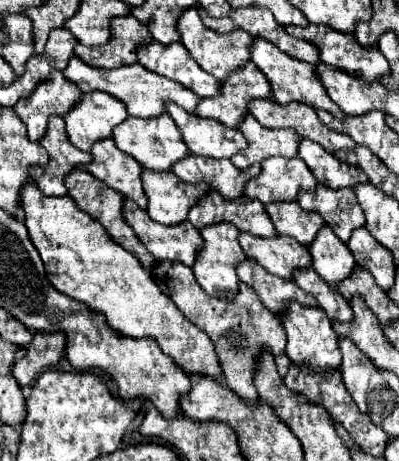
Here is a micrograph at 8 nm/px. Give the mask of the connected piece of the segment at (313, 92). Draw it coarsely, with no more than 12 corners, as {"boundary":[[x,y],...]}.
{"boundary":[[255,38],[251,60],[275,102],[345,114],[319,84],[313,64]]}

